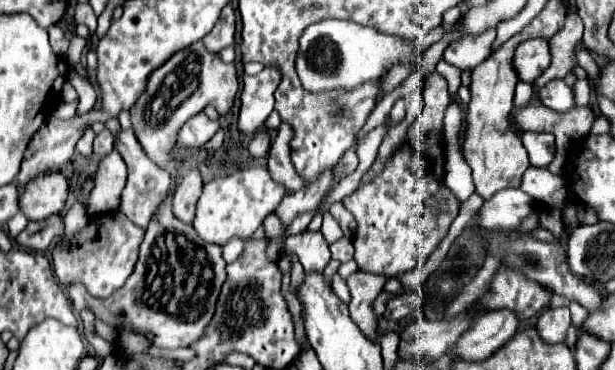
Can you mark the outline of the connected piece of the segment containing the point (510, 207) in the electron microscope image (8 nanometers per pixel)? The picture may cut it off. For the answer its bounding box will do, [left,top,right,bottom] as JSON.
[474,189,532,231]

